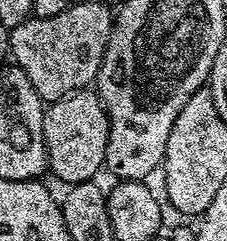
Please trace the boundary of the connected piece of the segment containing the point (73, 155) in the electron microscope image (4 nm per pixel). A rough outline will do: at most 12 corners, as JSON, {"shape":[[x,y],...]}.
{"shape":[[94,90],[43,112],[50,174],[63,185],[104,170],[109,121]]}

